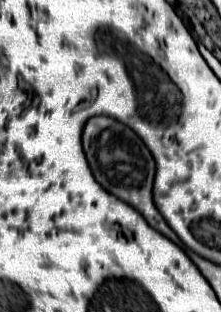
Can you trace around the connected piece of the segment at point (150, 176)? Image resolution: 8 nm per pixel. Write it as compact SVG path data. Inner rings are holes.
M91 117L83 129L83 149L85 149L85 155L87 155L87 161L91 165L91 171L97 179L97 183L101 187L105 187L109 193L113 193L115 197L123 199L125 203L137 207L137 211L147 219L147 223L157 229L159 233L163 233L165 237L169 237L173 243L177 243L179 247L183 247L181 239L173 233L173 229L165 223L163 215L157 211L155 203L153 203L153 179L155 179L155 159L153 155L149 153L147 145L139 139L139 135L129 129L127 125L123 125L121 121L117 119L111 119L111 117ZM107 137L107 143L105 147L101 149L101 155L99 155L99 139L105 139Z

